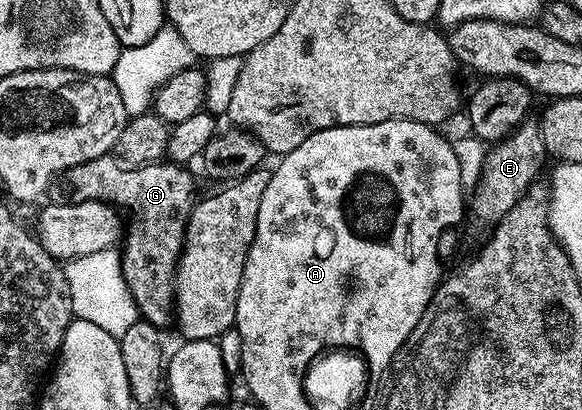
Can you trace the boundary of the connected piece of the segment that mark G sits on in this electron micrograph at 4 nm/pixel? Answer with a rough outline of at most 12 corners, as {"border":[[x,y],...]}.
{"border":[[100,155],[49,203],[130,211],[123,277],[138,316],[175,319],[177,262],[199,199],[188,166]]}

